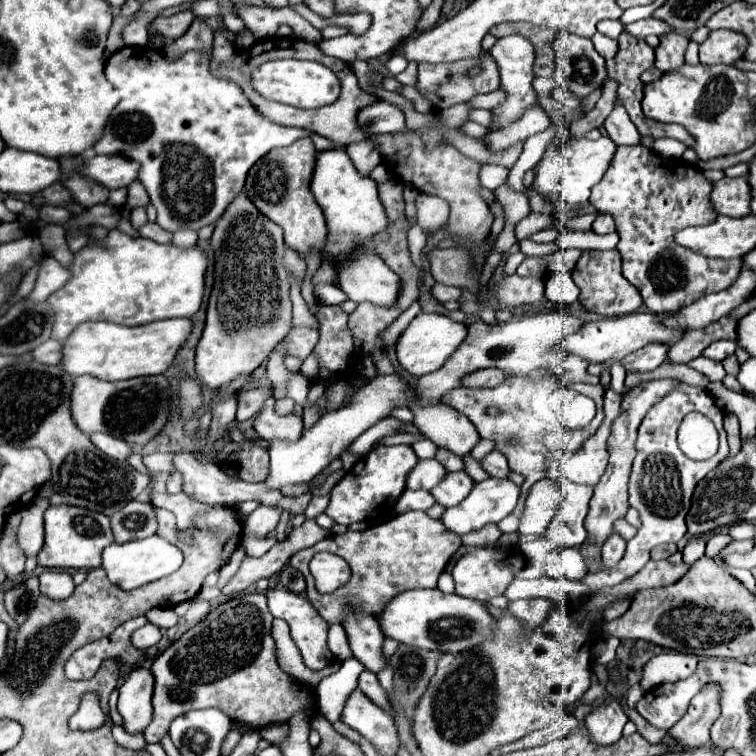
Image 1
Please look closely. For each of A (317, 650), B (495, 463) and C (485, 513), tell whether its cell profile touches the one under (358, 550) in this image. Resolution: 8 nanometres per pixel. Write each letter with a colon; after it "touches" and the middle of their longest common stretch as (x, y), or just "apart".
A: touches (317, 610)
B: apart
C: touches (448, 529)

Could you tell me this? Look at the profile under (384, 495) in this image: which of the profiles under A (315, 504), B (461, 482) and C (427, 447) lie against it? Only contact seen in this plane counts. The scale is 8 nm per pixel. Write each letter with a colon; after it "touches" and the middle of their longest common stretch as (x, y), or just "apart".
A: touches (328, 503)
B: apart
C: touches (414, 452)

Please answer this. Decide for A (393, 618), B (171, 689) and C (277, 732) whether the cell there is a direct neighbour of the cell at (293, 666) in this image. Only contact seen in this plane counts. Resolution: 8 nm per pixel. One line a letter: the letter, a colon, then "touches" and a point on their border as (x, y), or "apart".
A: apart
B: touches (279, 664)
C: apart

